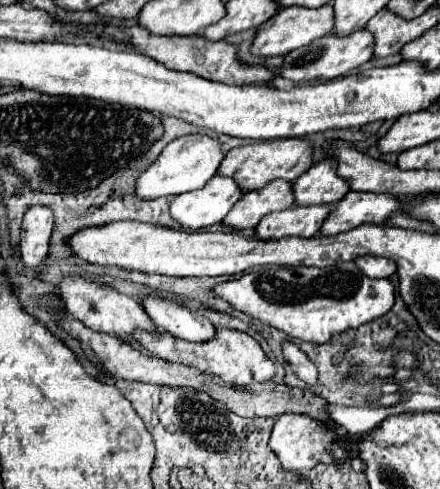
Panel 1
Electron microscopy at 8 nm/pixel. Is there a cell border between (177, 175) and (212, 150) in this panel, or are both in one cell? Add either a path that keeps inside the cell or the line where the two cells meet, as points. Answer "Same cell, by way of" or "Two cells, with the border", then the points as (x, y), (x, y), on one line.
Same cell, by way of (177, 169)

